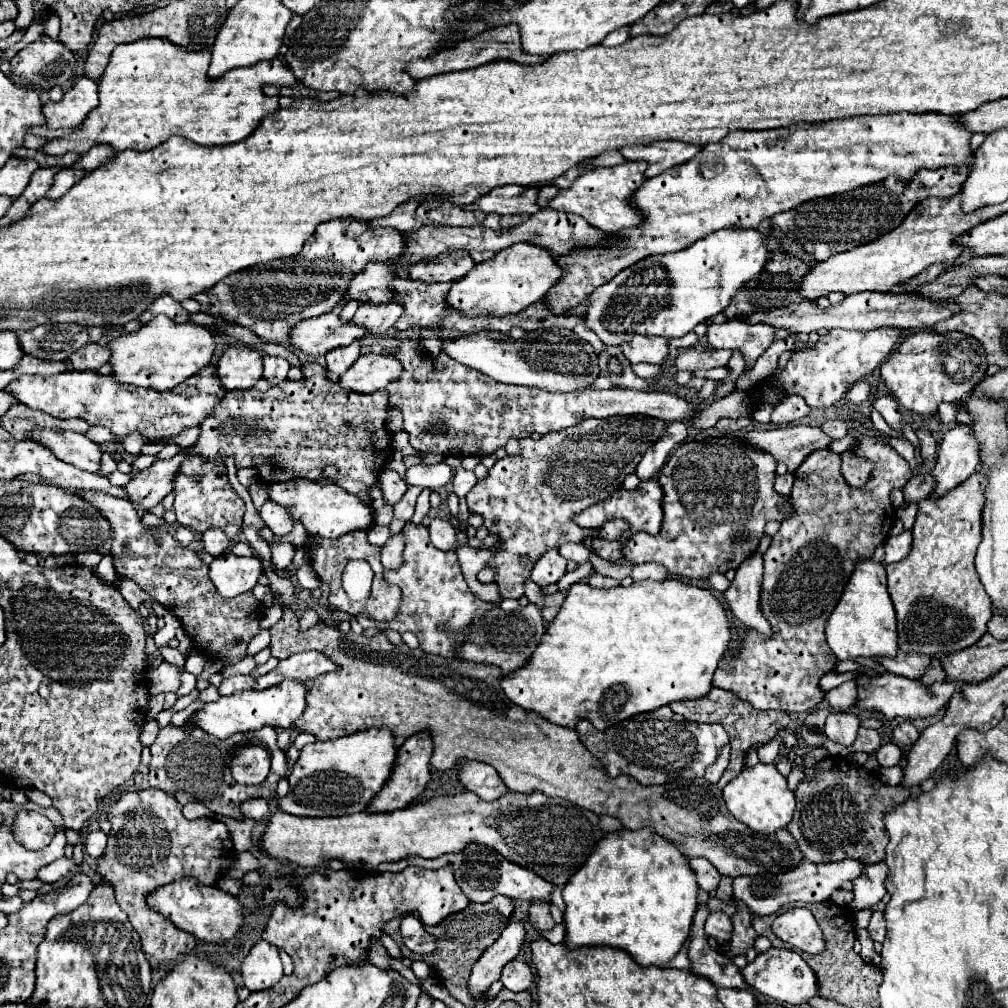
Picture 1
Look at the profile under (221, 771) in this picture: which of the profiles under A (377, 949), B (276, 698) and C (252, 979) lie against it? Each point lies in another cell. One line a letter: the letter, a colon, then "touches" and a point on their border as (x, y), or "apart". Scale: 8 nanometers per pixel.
A: apart
B: touches (234, 733)
C: apart

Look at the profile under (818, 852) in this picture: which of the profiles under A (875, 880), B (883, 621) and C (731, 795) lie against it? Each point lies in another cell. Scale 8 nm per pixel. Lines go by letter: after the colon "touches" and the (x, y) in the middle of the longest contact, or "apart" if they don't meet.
A: touches (873, 863)
B: apart
C: touches (794, 809)

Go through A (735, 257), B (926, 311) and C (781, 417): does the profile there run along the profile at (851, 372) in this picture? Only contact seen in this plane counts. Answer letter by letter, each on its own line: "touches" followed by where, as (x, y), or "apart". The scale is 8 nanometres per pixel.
A: apart
B: touches (865, 330)
C: touches (795, 395)

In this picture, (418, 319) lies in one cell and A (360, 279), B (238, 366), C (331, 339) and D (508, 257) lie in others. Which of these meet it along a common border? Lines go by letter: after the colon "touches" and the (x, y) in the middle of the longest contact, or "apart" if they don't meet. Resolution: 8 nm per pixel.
A: touches (390, 288)
B: apart
C: apart
D: touches (452, 307)

